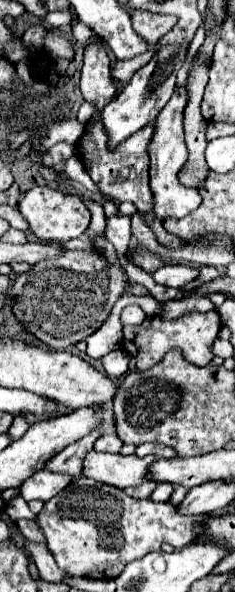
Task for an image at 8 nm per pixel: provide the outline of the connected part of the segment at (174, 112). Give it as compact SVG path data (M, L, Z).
M178 87L170 99L170 103L162 109L158 119L154 121L154 135L148 145L148 155L150 155L150 189L154 191L153 215L165 221L170 217L182 218L190 214L192 209L200 205L200 195L196 189L188 189L178 181L178 171L188 159L188 149L184 141L184 125L182 125L182 111L186 107L188 95L186 87Z

